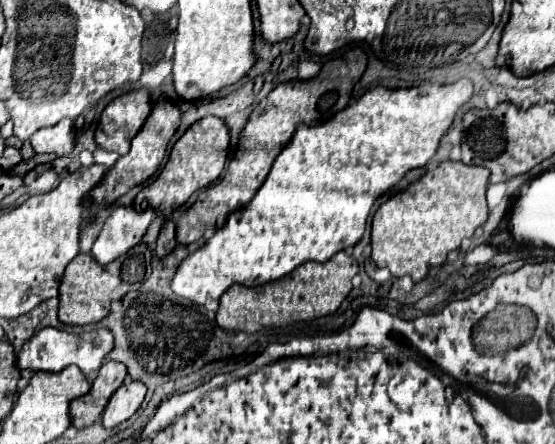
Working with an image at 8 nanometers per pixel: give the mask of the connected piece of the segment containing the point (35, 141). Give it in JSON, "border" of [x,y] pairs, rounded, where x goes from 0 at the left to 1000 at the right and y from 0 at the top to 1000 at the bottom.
{"border":[[[115,266],[90,288],[72,288],[54,311],[54,320],[61,342],[101,342],[105,351],[112,351],[133,333],[133,311],[137,311],[133,275],[126,266]]]}

